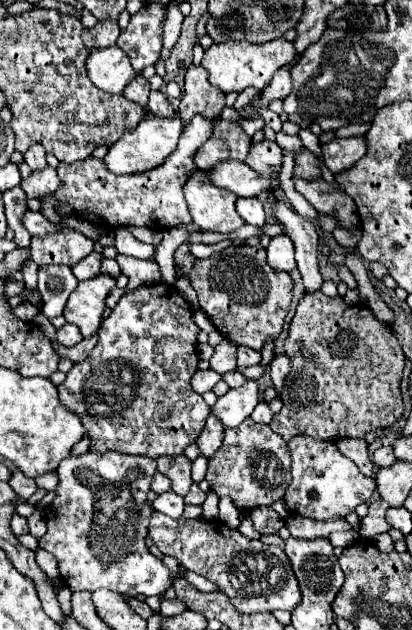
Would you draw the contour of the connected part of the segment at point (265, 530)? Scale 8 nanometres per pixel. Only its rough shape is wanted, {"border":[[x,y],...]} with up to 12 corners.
{"border":[[270,506],[250,518],[260,534],[278,534],[284,520]]}

